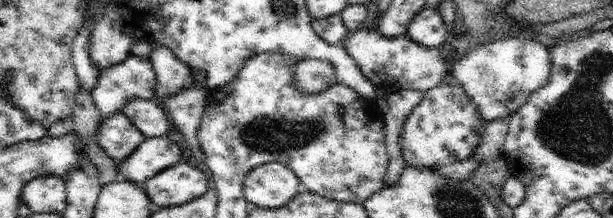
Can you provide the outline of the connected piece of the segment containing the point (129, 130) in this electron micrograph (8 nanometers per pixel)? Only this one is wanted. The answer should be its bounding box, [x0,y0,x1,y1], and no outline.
[95,111,147,168]

